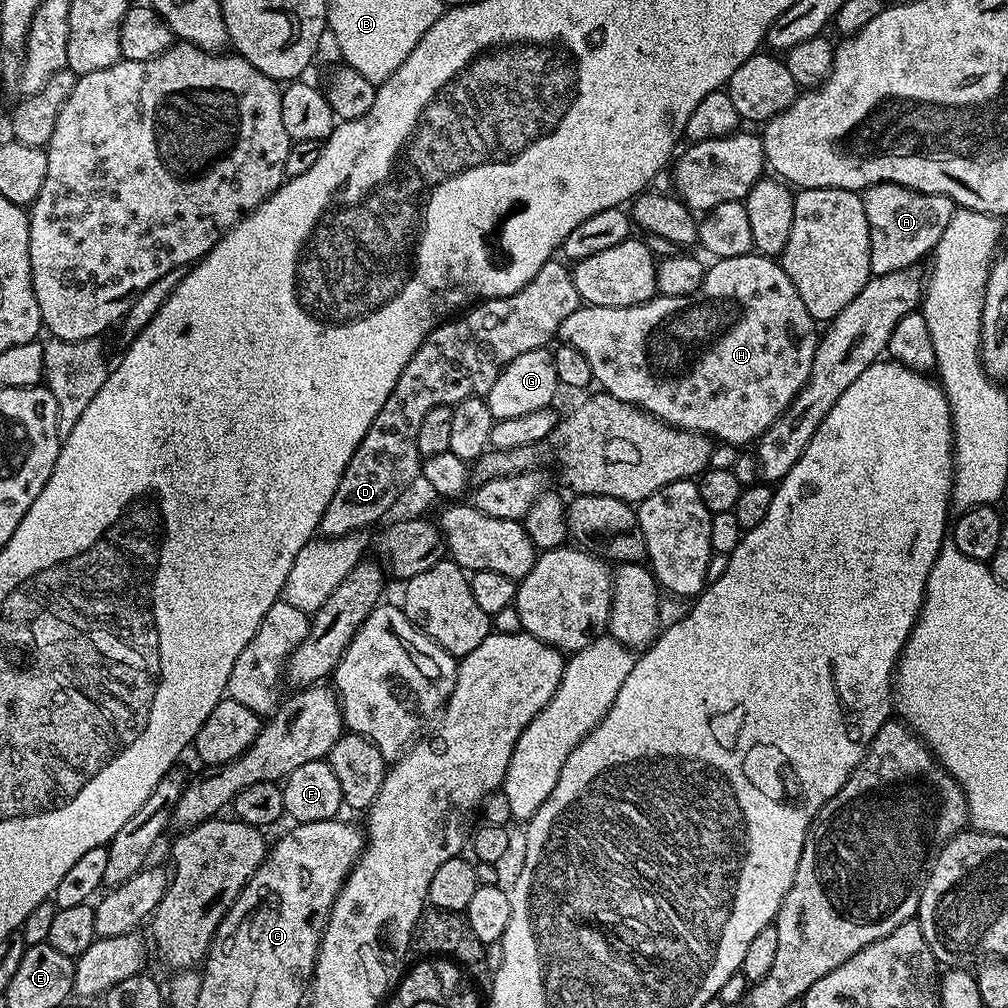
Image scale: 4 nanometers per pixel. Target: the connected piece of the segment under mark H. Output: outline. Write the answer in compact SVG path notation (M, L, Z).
M749 254L746 256L725 256L707 265L704 280L694 290L694 294L685 296L661 296L659 294L651 300L635 304L634 306L581 306L574 310L574 314L566 314L558 333L559 339L574 350L579 350L590 362L593 381L603 391L610 393L622 402L630 402L643 412L656 416L663 424L671 428L681 428L687 432L700 432L704 436L721 444L735 444L748 446L760 439L762 433L784 413L794 402L794 398L806 386L810 378L810 370L814 366L814 354L818 343L818 321L806 310L798 290L794 290L794 282L786 274L783 263L773 257Z

